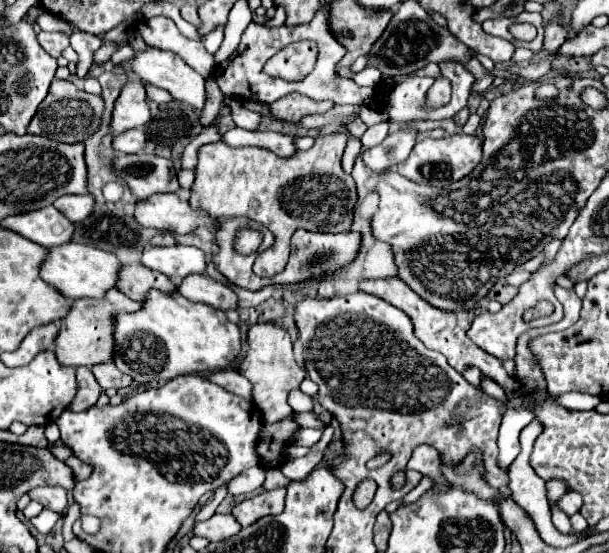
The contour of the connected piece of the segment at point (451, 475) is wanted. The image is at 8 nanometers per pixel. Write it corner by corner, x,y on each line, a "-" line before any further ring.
471,452
469,456
465,456
465,460
461,460
461,464
453,464
453,468
441,468
441,472
451,484
461,486
463,490
471,490
481,500
501,498
499,490
493,490
489,488
489,484
485,484
483,480
485,468
481,468
481,456
477,456
477,452

